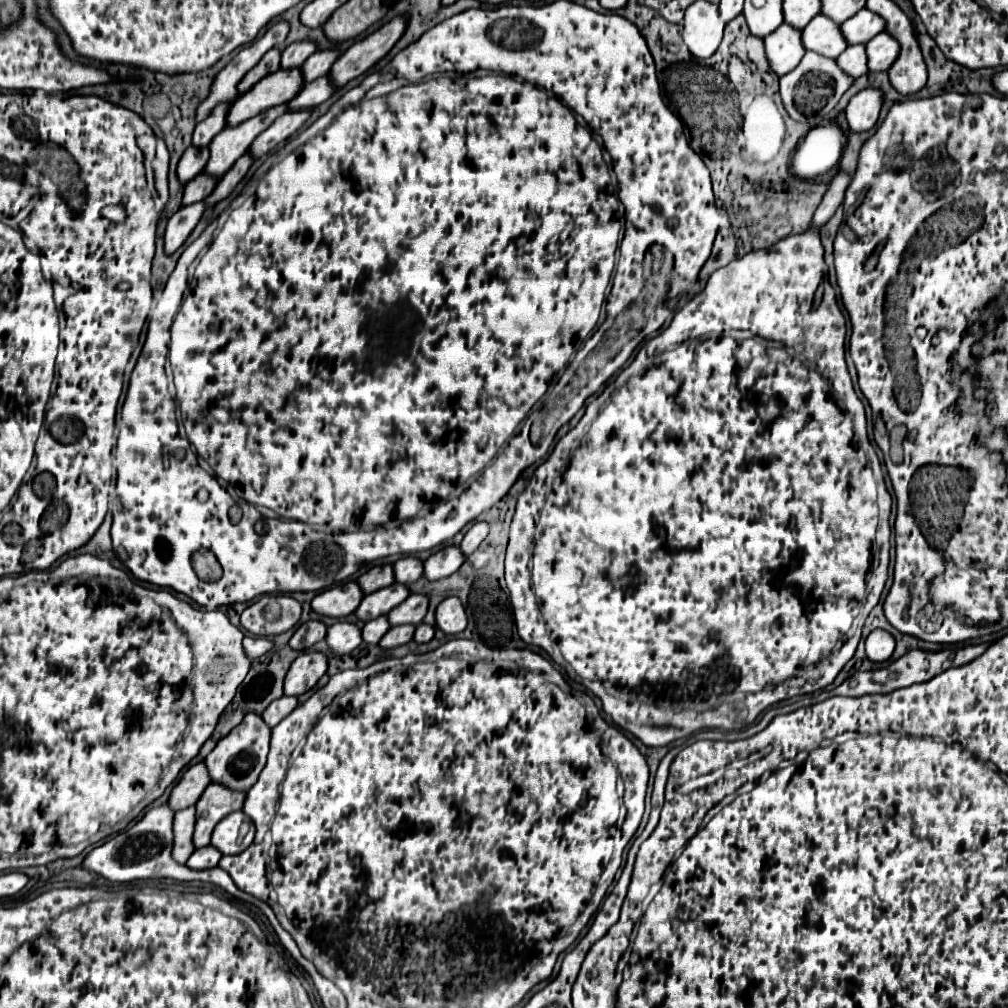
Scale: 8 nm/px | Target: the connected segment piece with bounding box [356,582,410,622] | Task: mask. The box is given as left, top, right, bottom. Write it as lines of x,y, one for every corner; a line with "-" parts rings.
394,582
392,586
386,586
372,594
366,594
356,610
356,616
360,620
368,622
372,618
378,618
380,614
388,614
394,606
404,602
408,596
410,596
410,588
406,584

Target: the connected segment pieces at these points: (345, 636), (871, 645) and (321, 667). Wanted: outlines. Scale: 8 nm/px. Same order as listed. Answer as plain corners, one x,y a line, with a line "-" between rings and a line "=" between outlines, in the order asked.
336,622
328,628
326,642
336,654
348,654
362,644
362,630
354,622
=
874,630
866,638
866,658
870,662
882,664
888,662
894,652
894,638
886,630
=
306,652
300,654
284,680
284,694
288,696
300,696
316,686
316,682
326,674
328,670
328,658
322,652

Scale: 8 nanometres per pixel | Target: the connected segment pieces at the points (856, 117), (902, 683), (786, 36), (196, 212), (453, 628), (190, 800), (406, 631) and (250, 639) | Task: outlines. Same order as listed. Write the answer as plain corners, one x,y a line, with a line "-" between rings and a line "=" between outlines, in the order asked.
866,88
854,94
846,106
846,120
852,132
864,132
874,128
884,104
884,92
878,88
=
978,644
978,646
962,646
958,650
942,650
942,652
924,652
924,650
910,650
908,654
904,654
902,658
898,658
896,662
890,662
888,666
874,670
874,672
856,672
854,676
846,678
840,686
833,690
820,692
818,702
822,702
834,696
864,696
864,694
888,694
892,690
898,688
906,688
912,684
920,684
920,682
928,682
934,676
942,674
944,670
952,668
952,666
962,666
968,664
970,660
974,660
976,656
980,656
986,650
988,644
=
786,22
778,30
768,34
764,38
764,44
766,44
770,66
778,76
792,72
794,66
800,64
802,56
806,54
802,44
802,30
788,26
=
196,202
196,204
190,204
190,206
182,206
182,208
168,220
166,234
164,234
166,254
176,252
176,250
186,242
186,238
190,236
190,232
196,228
198,220
202,218
204,208
206,208
204,202
=
456,596
440,602
440,606
436,608
436,624
446,634
458,634
468,626
464,606
=
198,762
194,766
190,766
182,780
174,786
172,796
168,800
168,806
172,806
174,810
184,810
188,806
194,806
200,800
200,794
208,788
210,784
210,774
206,770
204,762
=
408,624
408,626
392,626
388,630
388,634
384,634
384,638
380,640
380,646
384,650
390,650
390,648
396,648
396,646
408,644
414,638
414,630
416,630
414,624
=
246,636
244,638
244,650
250,658
260,658
268,650
274,648
274,642
268,638
258,638
258,636

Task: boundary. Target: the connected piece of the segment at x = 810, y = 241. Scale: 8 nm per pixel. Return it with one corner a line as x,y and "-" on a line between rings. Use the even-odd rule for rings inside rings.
808,230
808,234
784,238
784,240
776,242
776,246
770,246
768,250
756,250
756,254
746,254
744,258
730,262
728,266
718,268
708,278
704,290
698,292
674,316
672,324
664,332
660,332
658,336
644,342
644,346
638,350
632,364
626,366
608,384
604,394
598,400
592,402
592,406
588,408
584,418
578,422
578,426
574,430
570,430
556,444
552,454
534,470
526,490
518,498
516,514
514,514
514,520
512,520
512,526
510,526
510,542
508,542
508,550
506,550
506,584
508,584
508,590
510,590
510,600
512,600
512,606
514,606
514,620
516,620
516,628
518,628
520,638
526,644
536,644
536,646
544,648
556,664
566,668
568,676
574,682
582,684
586,690
590,690
594,696
600,698
604,714
608,714
618,728
634,734
646,746
666,746
666,744
670,744
678,738
690,736
690,734
704,730
704,728
740,730
740,728
750,726
760,716
760,712
764,712
768,706
782,702
782,700
788,700
792,696
822,690
828,684
832,684
834,678
838,676
838,672
844,668
844,664
854,656
856,646
860,642
862,622
868,616
868,612
879,603
880,594
882,594
884,584
888,580
888,564
890,564
888,550
890,550
891,535
888,518
890,518
892,498
888,494
884,482
881,462
878,460
872,442
868,438
864,406
856,396
848,368
846,368
846,360
844,360
846,320
844,320
838,304
834,302
834,288
826,282
826,272
828,272
828,266
824,262
824,248
820,244
818,230
-
820,284
824,286
824,296
822,296
822,302
814,308
814,292
818,290
-
854,624
856,624
856,628
854,628
856,632
852,636
852,634
848,634
848,630

